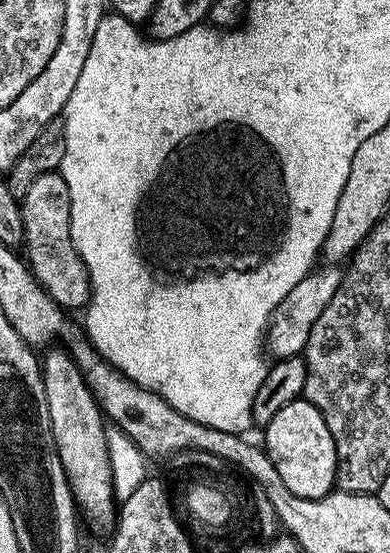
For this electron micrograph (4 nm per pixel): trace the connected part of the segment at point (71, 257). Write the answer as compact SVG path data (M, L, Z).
M56 171L33 179L33 187L29 187L27 194L21 198L21 208L23 211L23 242L21 245L23 249L27 248L25 260L32 276L63 310L82 310L87 300L91 298L91 277L87 273L85 263L79 258L75 245L71 242L71 204L69 203L69 187L65 187L63 174Z

